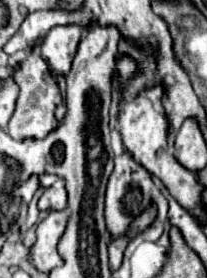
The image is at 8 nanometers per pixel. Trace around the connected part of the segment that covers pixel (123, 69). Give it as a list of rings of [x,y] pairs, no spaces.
[[[127,57],[117,59],[117,71],[115,71],[115,73],[119,75],[121,81],[129,79],[131,75],[135,75],[135,61],[131,61],[131,59],[127,59]]]

